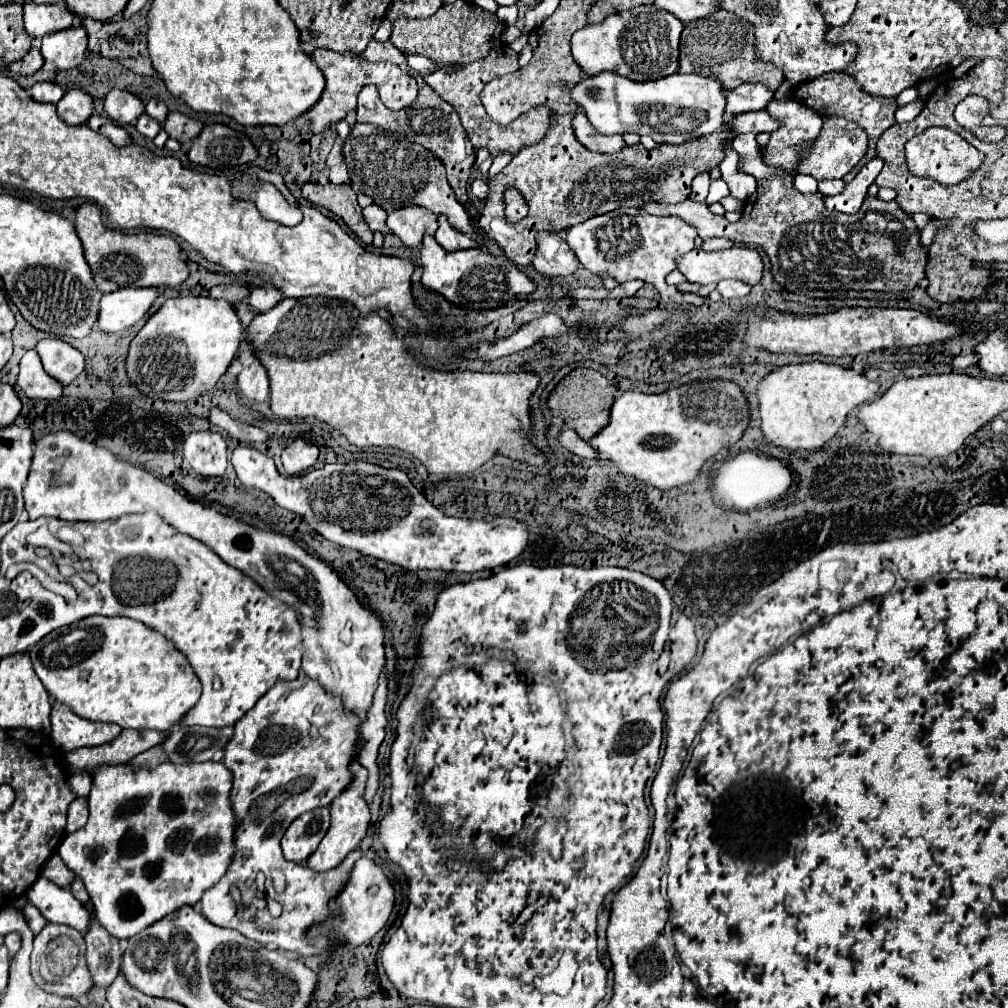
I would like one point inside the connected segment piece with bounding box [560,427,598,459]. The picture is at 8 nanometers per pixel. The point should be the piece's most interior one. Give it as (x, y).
(569, 439)

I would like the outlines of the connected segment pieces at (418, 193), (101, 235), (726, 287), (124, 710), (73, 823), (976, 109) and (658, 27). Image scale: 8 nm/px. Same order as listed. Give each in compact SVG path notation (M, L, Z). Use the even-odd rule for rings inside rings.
M356 123L350 135L344 141L344 163L350 173L350 185L364 195L370 195L378 207L384 211L394 211L406 205L420 205L430 209L436 215L446 215L450 225L458 231L480 239L480 235L472 229L466 209L454 197L452 187L446 181L446 171L436 155L428 153L418 143L408 141L400 133L384 133L378 127Z
M84 203L76 209L76 231L84 245L86 261L102 293L124 287L174 287L186 281L188 265L180 257L180 245L162 233L122 233L102 221L102 209L96 203Z
M720 281L718 283L718 291L720 291L722 299L728 301L728 299L746 297L752 291L752 287L748 283L742 283L742 281Z
M86 617L82 621L60 627L34 645L30 659L46 691L56 701L66 703L72 709L68 711L66 707L60 707L60 703L52 703L50 737L52 743L64 753L80 747L96 747L110 743L120 735L122 729L130 729L130 727L168 731L174 725L178 725L178 721L196 705L202 693L202 685L194 669L190 667L188 659L174 647L174 643L168 641L162 633L146 627L140 621L132 621L130 617Z
M76 797L68 807L68 829L66 833L74 833L76 829L82 829L88 821L88 799Z
M970 95L956 105L954 117L966 131L974 133L976 137L986 137L986 141L990 141L988 137L994 137L992 135L994 129L990 129L990 125L984 125L986 113L988 113L986 99L978 95Z
M638 5L630 11L614 13L598 25L588 25L572 35L572 55L586 77L612 71L632 81L654 81L678 71L678 43L684 23L654 5Z

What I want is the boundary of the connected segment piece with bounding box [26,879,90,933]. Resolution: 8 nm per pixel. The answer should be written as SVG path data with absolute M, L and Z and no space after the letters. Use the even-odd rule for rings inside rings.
M40 879L30 887L26 897L40 909L48 923L70 925L82 933L88 929L90 911L70 893L70 889L62 889L48 879Z

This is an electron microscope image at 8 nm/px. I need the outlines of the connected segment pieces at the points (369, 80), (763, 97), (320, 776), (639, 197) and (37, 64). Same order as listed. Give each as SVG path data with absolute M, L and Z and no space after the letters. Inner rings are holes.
M316 49L310 55L326 77L326 89L324 89L320 101L308 111L314 133L322 133L326 127L334 125L336 121L344 119L350 111L354 111L356 97L364 85L376 85L380 91L382 103L392 111L400 111L404 107L412 105L416 99L416 79L394 63L370 63L354 53L334 53L328 49Z
M744 83L728 91L726 97L728 97L726 115L738 115L738 113L764 109L774 97L774 91L768 89L768 85L764 83Z
M382 669L378 689L374 693L374 701L366 713L366 721L362 721L358 715L350 713L344 709L342 699L328 693L320 683L310 679L308 675L300 673L298 679L294 681L278 681L236 725L234 725L234 737L224 749L224 765L234 773L234 785L232 785L232 807L236 817L240 819L238 829L236 829L236 855L226 871L226 875L216 883L212 889L208 889L200 901L200 911L202 915L226 929L236 929L244 937L258 941L262 945L274 943L278 949L284 951L294 951L300 957L316 957L316 959L326 959L332 957L338 945L344 945L344 937L338 937L336 943L330 941L326 935L318 935L310 939L306 933L310 925L320 925L324 923L332 911L328 909L328 903L344 889L344 883L348 883L350 873L344 871L328 871L328 873L316 873L304 863L296 865L284 859L282 849L280 849L280 839L282 833L288 829L288 825L300 815L308 813L310 809L316 807L328 807L332 801L350 785L352 773L348 771L350 763L356 759L364 769L368 769L368 787L364 793L366 803L372 803L376 789L378 789L378 747L386 737L386 695L388 695L388 683L386 683L386 671ZM270 867L278 867L288 881L288 887L284 895L274 895L278 903L282 905L282 915L272 917L266 907L266 891L258 891L256 887L256 875L264 873L268 875Z
M552 113L546 137L516 153L510 165L488 181L490 197L478 223L490 239L496 239L508 259L516 265L530 265L536 251L534 235L538 231L558 233L620 207L640 209L640 203L644 201L680 203L688 199L694 177L718 167L724 159L724 147L732 139L732 127L724 125L716 131L716 135L704 135L682 145L662 143L648 151L638 143L626 145L616 155L602 155L588 151L582 143L578 143L570 125L570 115ZM508 187L516 187L530 207L528 215L516 223L510 223L504 215L504 191ZM530 187L536 189L530 193Z
M32 47L20 61L10 65L10 71L18 73L18 75L34 75L42 67L42 63L44 63L44 59L42 59L40 49Z

